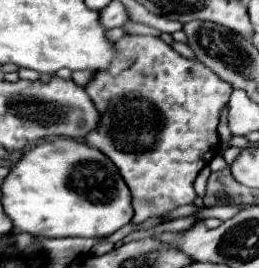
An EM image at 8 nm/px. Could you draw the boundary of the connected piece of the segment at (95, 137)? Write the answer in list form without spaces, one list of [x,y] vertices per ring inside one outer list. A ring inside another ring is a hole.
[[[127,34],[117,42],[117,46],[129,50],[135,56],[135,64],[117,76],[93,74],[93,80],[85,86],[87,94],[101,114],[97,130],[93,130],[93,134],[87,134],[85,142],[89,146],[97,146],[119,168],[125,184],[133,194],[135,216],[131,222],[139,224],[149,216],[165,216],[179,206],[193,204],[193,200],[197,198],[193,182],[201,168],[205,168],[217,156],[221,142],[217,134],[219,110],[229,102],[233,88],[217,78],[217,74],[213,74],[201,62],[187,60],[177,54],[161,38]]]

